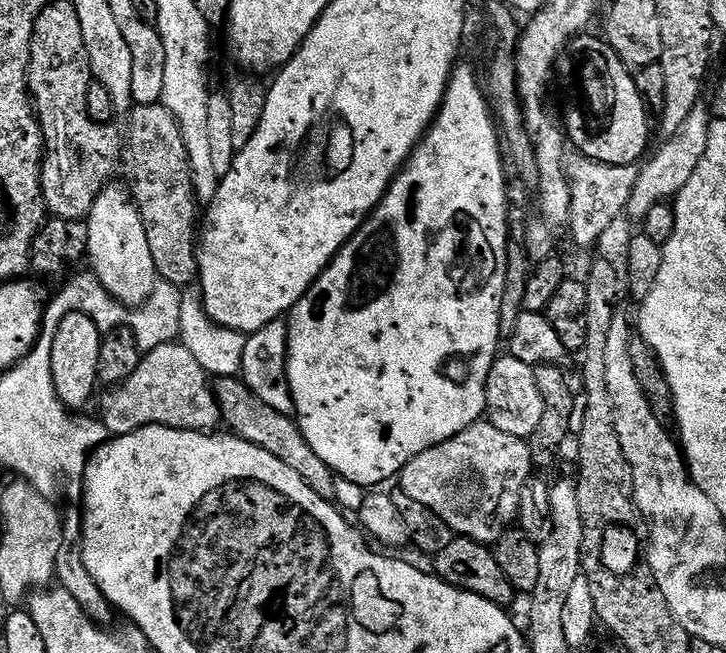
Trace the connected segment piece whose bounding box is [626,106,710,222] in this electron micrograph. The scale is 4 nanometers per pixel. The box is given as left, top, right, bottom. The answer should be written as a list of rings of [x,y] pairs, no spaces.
[[[698,106],[690,110],[690,118],[686,118],[678,134],[667,137],[663,141],[664,145],[656,153],[653,151],[639,165],[638,182],[634,182],[634,190],[630,194],[630,202],[626,209],[629,217],[632,215],[636,222],[642,222],[654,206],[671,201],[680,195],[686,182],[690,182],[694,170],[698,170],[698,162],[702,162],[702,154],[706,154],[709,123],[710,112],[707,107]]]

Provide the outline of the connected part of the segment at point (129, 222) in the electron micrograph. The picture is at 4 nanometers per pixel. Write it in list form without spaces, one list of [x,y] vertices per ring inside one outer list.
[[[106,186],[96,196],[96,201],[91,210],[88,211],[86,223],[88,225],[88,254],[87,263],[91,272],[97,276],[102,286],[105,287],[113,298],[125,304],[128,308],[138,308],[146,304],[154,290],[158,277],[154,266],[154,254],[150,250],[150,238],[146,238],[146,226],[142,222],[139,210],[130,195],[129,189],[112,188]]]

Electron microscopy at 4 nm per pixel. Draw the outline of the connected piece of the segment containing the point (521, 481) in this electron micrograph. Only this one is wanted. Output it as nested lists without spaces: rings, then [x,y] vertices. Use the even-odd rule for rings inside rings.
[[[477,422],[430,450],[422,450],[401,470],[399,491],[434,510],[456,536],[495,545],[498,538],[517,523],[520,495],[533,475],[534,465],[527,440],[498,430],[498,426]]]

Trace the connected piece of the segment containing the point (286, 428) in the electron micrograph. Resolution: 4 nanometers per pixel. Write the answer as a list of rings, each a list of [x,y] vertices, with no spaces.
[[[234,376],[219,377],[215,381],[214,391],[223,423],[229,424],[232,427],[229,429],[235,435],[262,450],[270,450],[270,454],[286,462],[286,466],[290,466],[290,470],[294,470],[298,478],[302,478],[302,482],[306,482],[306,486],[314,490],[314,494],[318,494],[324,500],[337,499],[337,477],[328,469],[326,462],[322,462],[322,458],[318,458],[318,454],[310,450],[310,442],[306,442],[299,423],[289,413],[274,410],[274,406],[266,406],[266,402],[262,402],[262,398],[258,398],[258,394],[254,394],[254,390],[245,384],[243,379]]]

